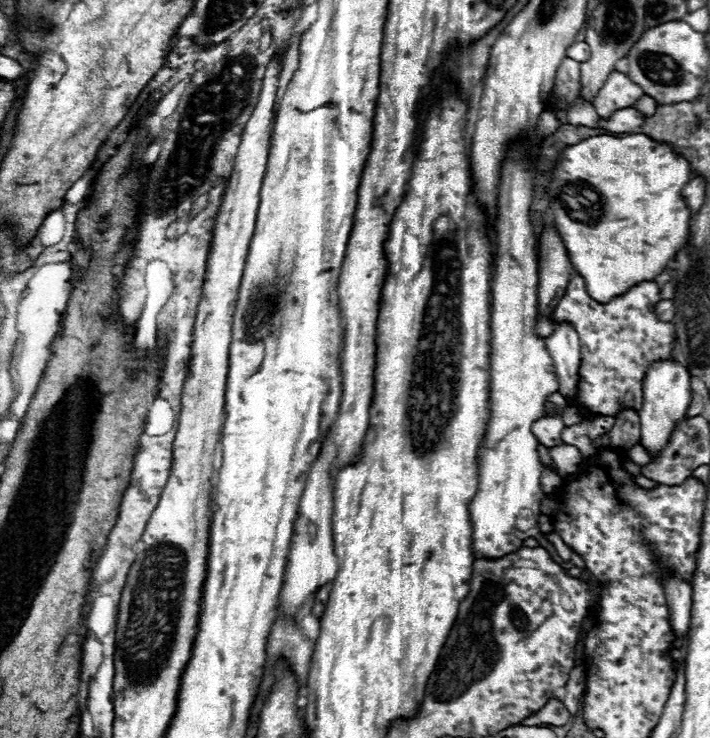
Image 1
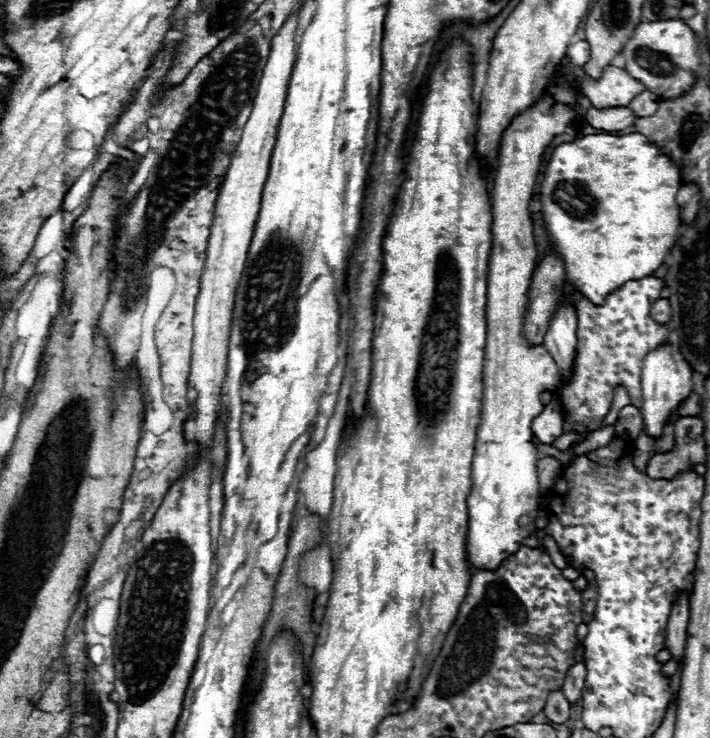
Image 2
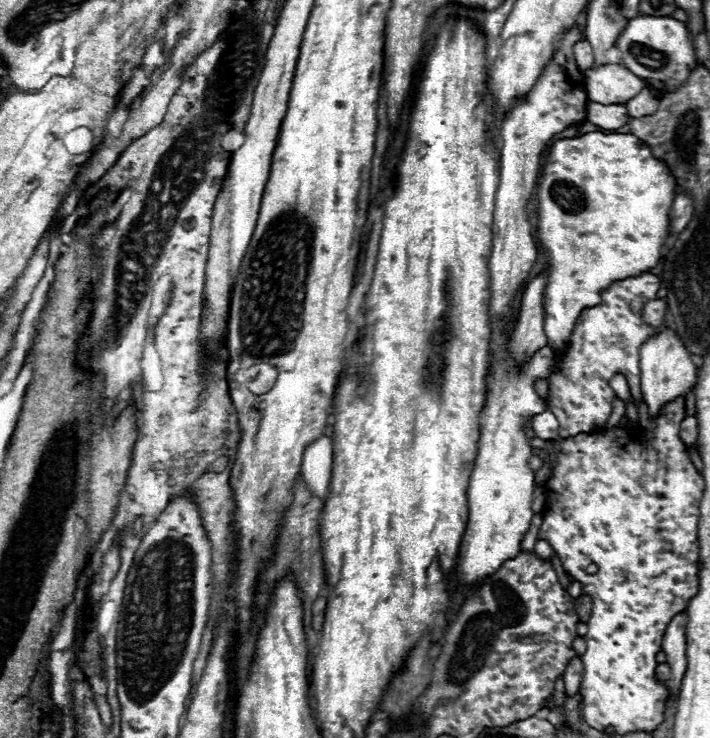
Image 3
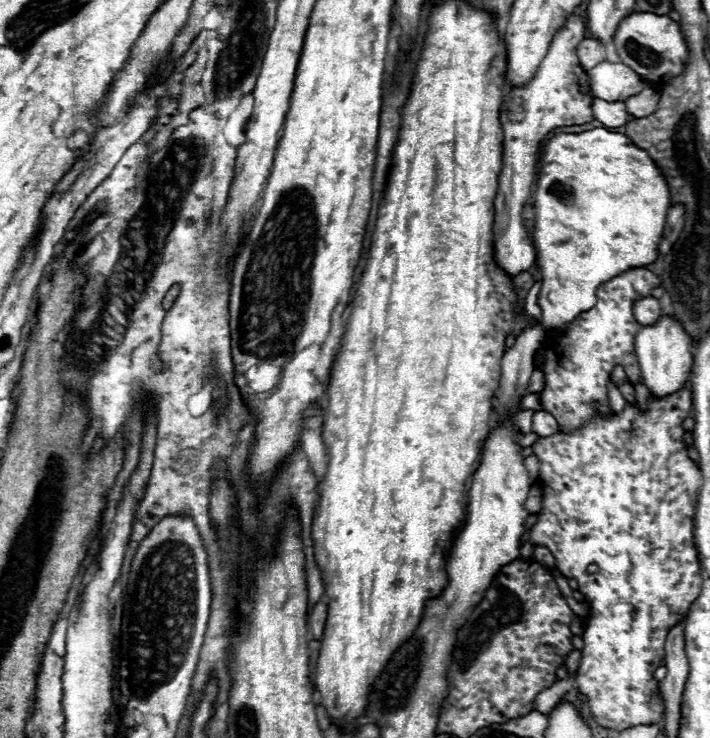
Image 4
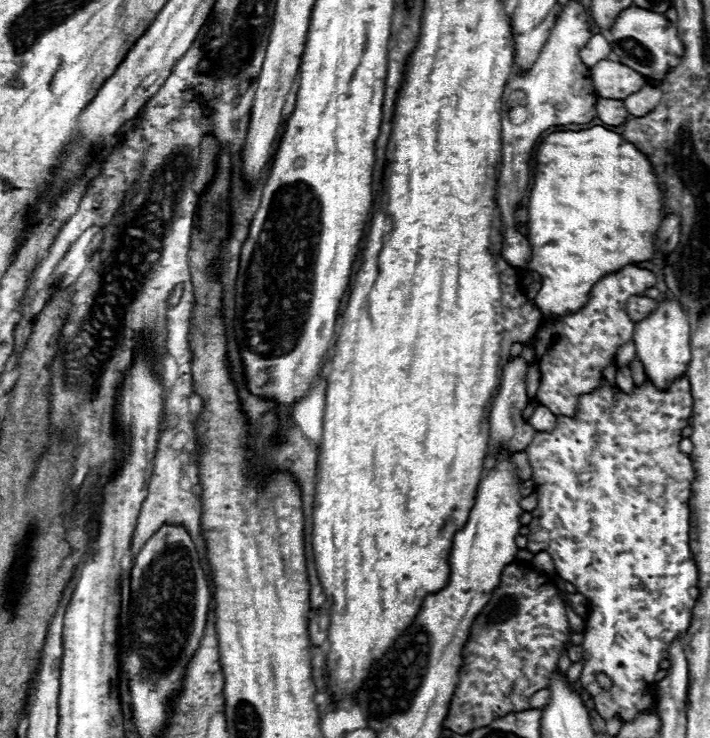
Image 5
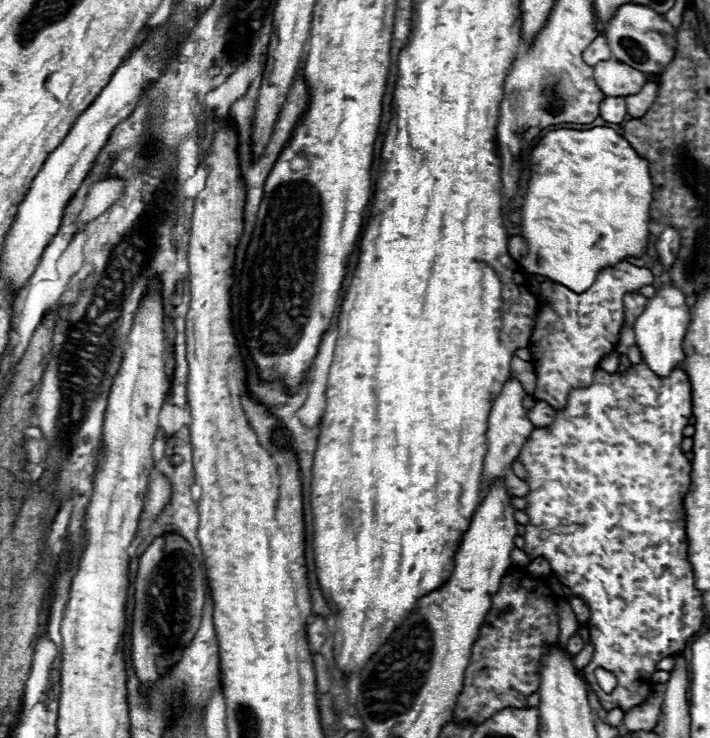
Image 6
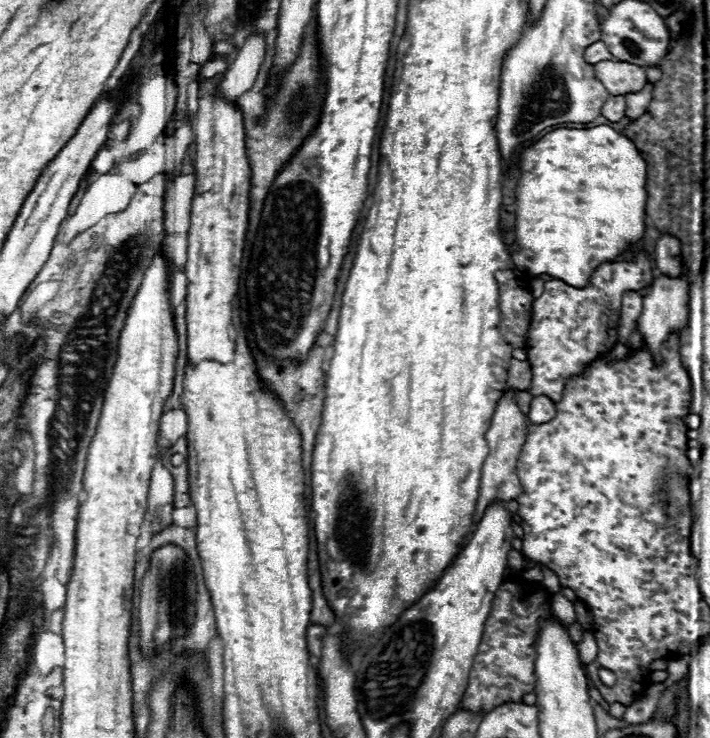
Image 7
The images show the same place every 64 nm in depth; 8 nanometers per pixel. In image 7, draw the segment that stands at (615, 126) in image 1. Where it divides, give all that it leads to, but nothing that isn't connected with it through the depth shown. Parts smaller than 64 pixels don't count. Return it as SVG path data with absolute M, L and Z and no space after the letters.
M608 96L608 100L602 106L602 116L610 122L620 122L626 114L626 100L624 96Z

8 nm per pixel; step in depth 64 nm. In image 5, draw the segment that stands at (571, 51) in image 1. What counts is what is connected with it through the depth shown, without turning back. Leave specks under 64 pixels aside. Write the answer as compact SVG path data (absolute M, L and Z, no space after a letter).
M602 34L592 36L592 38L586 42L586 46L582 48L582 52L580 52L582 62L584 62L588 68L592 68L594 64L598 64L598 60L606 60L608 54L610 54L610 44L608 44L608 40L606 40Z

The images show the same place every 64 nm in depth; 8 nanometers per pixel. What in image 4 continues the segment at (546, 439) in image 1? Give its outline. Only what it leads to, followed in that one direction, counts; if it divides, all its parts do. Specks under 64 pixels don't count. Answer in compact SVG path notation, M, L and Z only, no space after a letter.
M540 410L540 412L534 412L532 430L534 430L538 436L552 436L554 432L558 432L558 422L556 422L556 418L554 418L550 412Z

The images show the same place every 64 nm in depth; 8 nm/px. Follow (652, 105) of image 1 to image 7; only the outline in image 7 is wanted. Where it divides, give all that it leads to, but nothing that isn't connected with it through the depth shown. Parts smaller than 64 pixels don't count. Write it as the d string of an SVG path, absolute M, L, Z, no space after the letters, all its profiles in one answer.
M646 84L640 92L634 92L634 94L626 94L626 116L630 120L636 120L646 112L650 100L652 100L652 88L654 84Z

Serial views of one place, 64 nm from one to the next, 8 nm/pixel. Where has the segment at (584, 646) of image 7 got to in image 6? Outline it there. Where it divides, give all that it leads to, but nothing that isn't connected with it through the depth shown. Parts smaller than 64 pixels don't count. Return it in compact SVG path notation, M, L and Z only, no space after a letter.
M586 640L586 648L574 658L574 668L576 668L576 672L582 672L584 666L590 662L590 658L592 658L592 646L590 646L588 640Z

